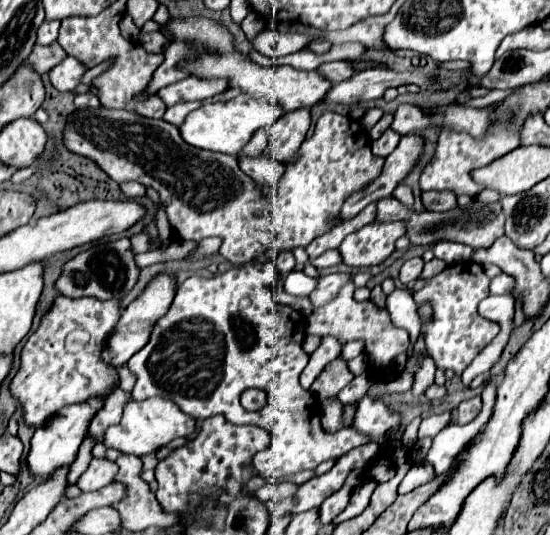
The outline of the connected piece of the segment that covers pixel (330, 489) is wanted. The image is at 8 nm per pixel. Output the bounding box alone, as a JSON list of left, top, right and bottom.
[265,442,379,518]

